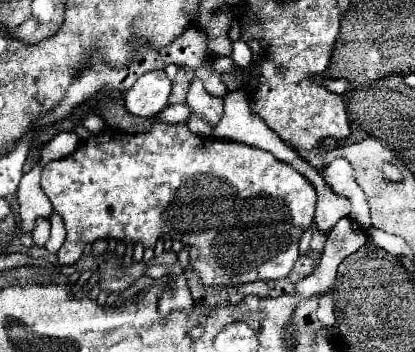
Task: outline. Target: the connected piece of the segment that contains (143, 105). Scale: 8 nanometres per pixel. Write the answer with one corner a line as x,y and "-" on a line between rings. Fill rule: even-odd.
164,70
148,72
140,76
134,86
124,94
124,102
130,114
152,118
158,114
166,104
170,96
170,78

